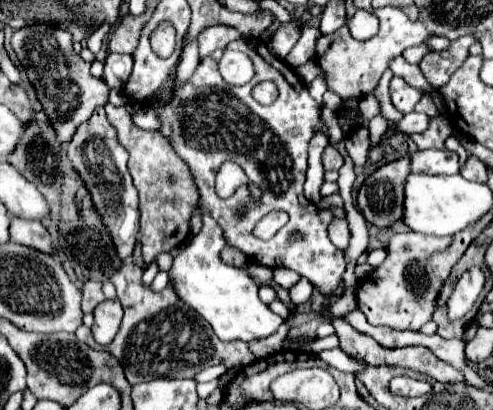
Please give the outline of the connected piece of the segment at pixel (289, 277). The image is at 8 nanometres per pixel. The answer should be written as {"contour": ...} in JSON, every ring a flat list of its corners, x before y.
{"contour":[[275,268,275,270,273,270,273,278,275,278,275,282,277,282,279,286,291,288,301,276,299,276,297,272,289,270,289,268]]}

